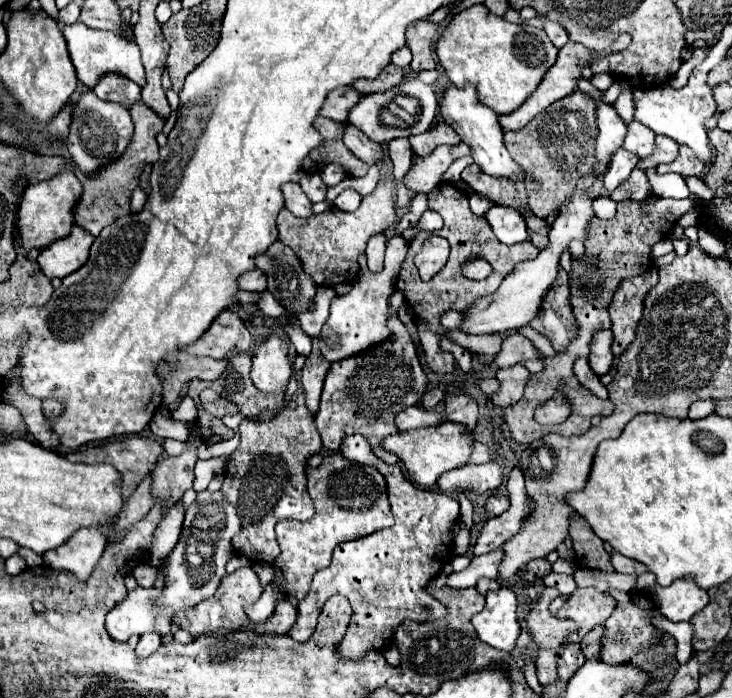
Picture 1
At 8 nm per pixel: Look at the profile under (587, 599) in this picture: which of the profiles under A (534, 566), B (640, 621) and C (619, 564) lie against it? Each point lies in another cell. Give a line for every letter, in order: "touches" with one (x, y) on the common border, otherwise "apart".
A: apart
B: touches (614, 608)
C: apart

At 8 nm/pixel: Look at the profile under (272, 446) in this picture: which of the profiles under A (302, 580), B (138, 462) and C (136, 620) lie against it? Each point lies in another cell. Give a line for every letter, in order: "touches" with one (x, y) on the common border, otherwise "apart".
A: touches (294, 518)
B: apart
C: touches (236, 515)

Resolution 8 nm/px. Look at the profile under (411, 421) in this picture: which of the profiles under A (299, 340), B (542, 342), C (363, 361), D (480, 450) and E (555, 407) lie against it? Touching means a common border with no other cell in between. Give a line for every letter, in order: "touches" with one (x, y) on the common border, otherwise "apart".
A: apart
B: apart
C: touches (401, 411)
D: apart
E: apart

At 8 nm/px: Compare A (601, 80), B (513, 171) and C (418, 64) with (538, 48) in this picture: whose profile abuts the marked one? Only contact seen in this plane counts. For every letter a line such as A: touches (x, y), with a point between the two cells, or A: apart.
A: apart
B: touches (477, 92)
C: touches (436, 44)

